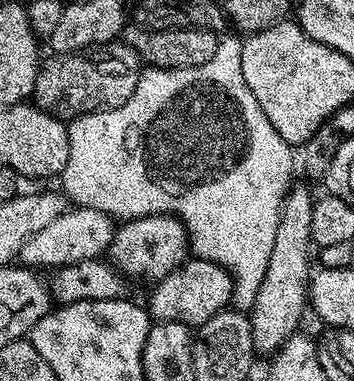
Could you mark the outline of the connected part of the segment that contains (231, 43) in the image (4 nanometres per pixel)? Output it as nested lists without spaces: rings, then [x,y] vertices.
[[[226,34],[219,39],[216,54],[204,62],[204,66],[195,68],[152,68],[147,67],[136,82],[136,90],[132,90],[132,98],[124,102],[124,106],[103,108],[100,112],[89,112],[77,116],[68,124],[68,166],[64,166],[60,177],[61,191],[75,205],[83,208],[95,208],[111,218],[119,221],[135,220],[145,216],[175,216],[186,227],[190,237],[190,252],[199,260],[216,262],[228,270],[234,280],[232,304],[235,309],[248,310],[256,302],[256,290],[260,290],[260,282],[264,282],[264,270],[268,270],[268,258],[272,255],[272,242],[276,239],[276,226],[280,226],[282,203],[292,187],[294,176],[294,156],[291,145],[276,134],[276,126],[268,122],[268,114],[260,110],[260,102],[256,102],[256,94],[248,90],[248,82],[244,82],[244,70],[240,66],[242,40],[237,35]]]

